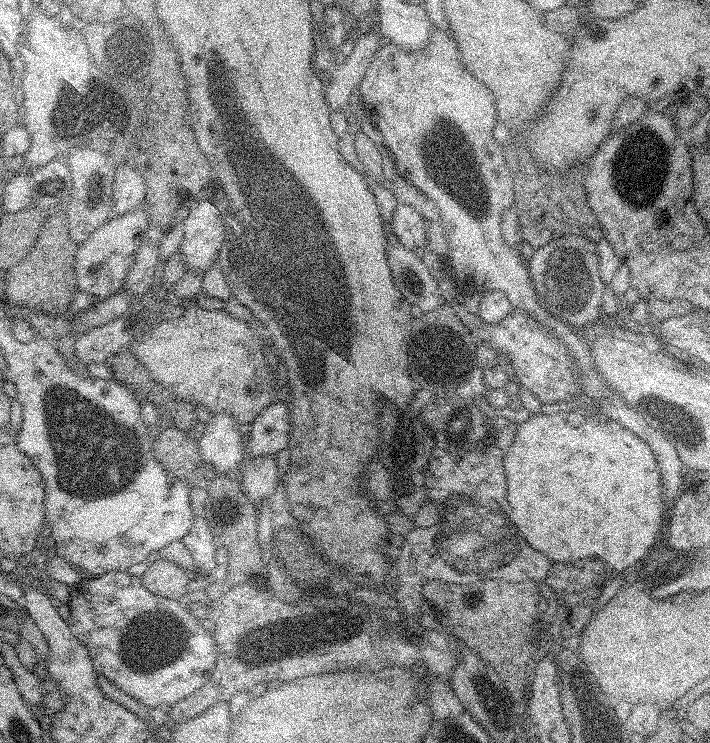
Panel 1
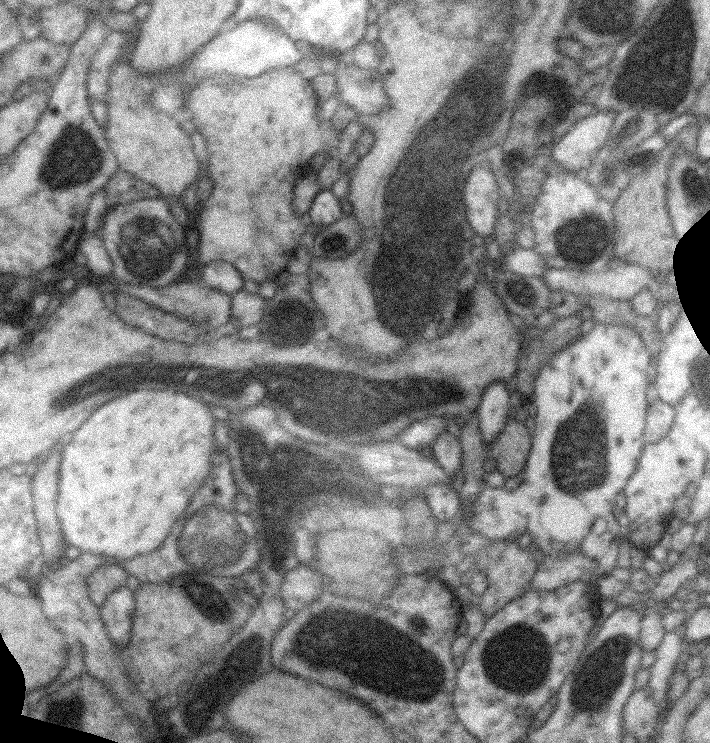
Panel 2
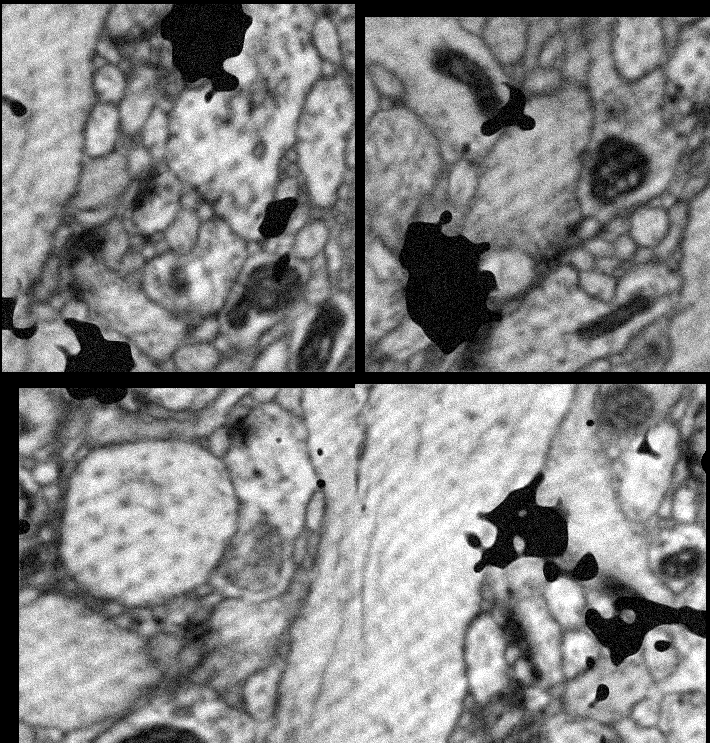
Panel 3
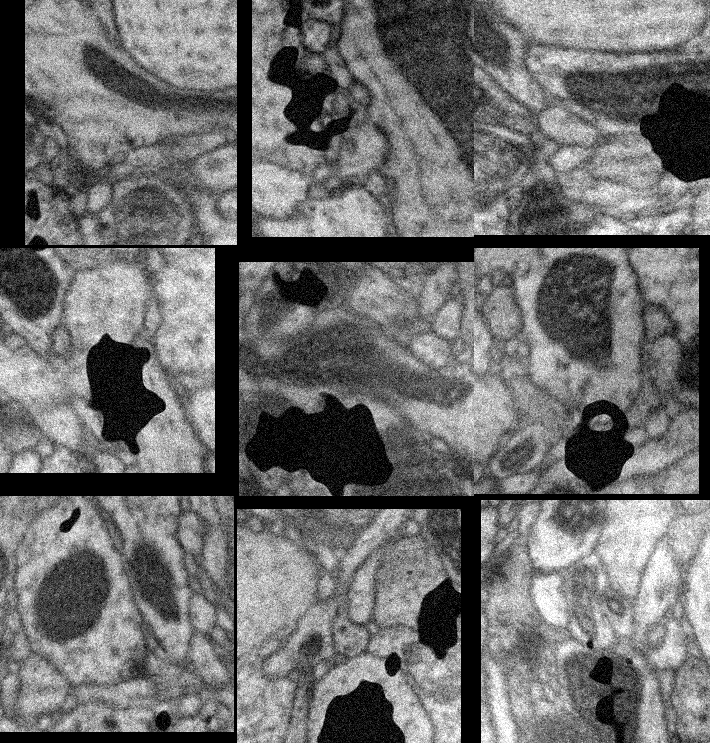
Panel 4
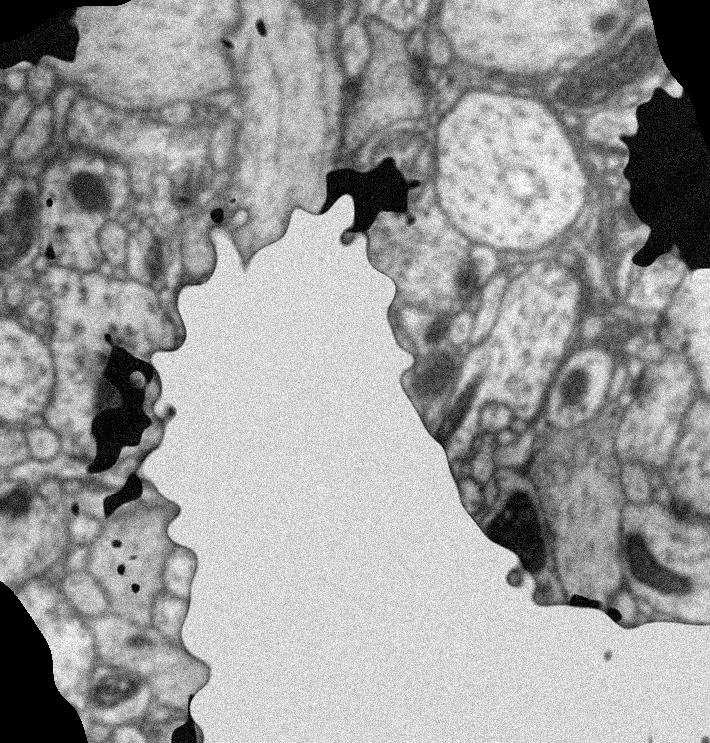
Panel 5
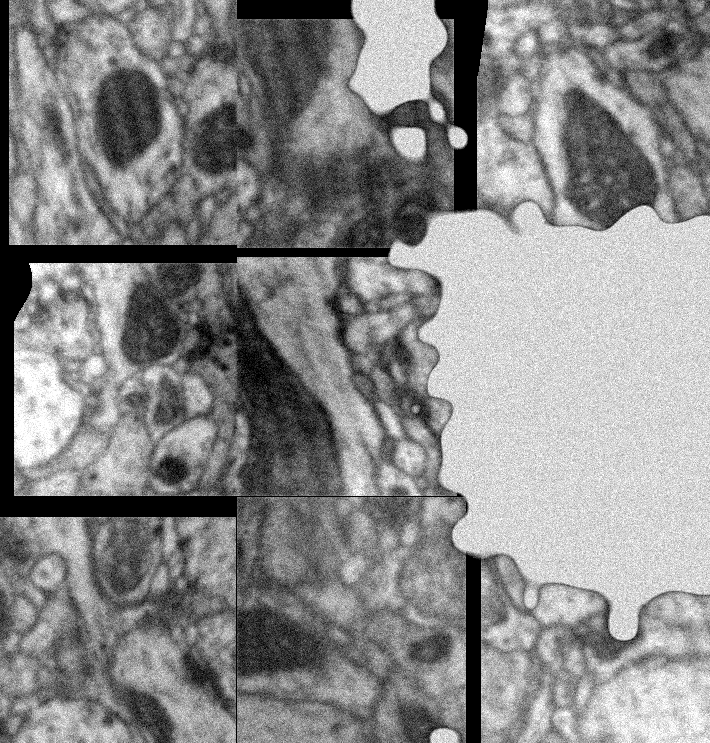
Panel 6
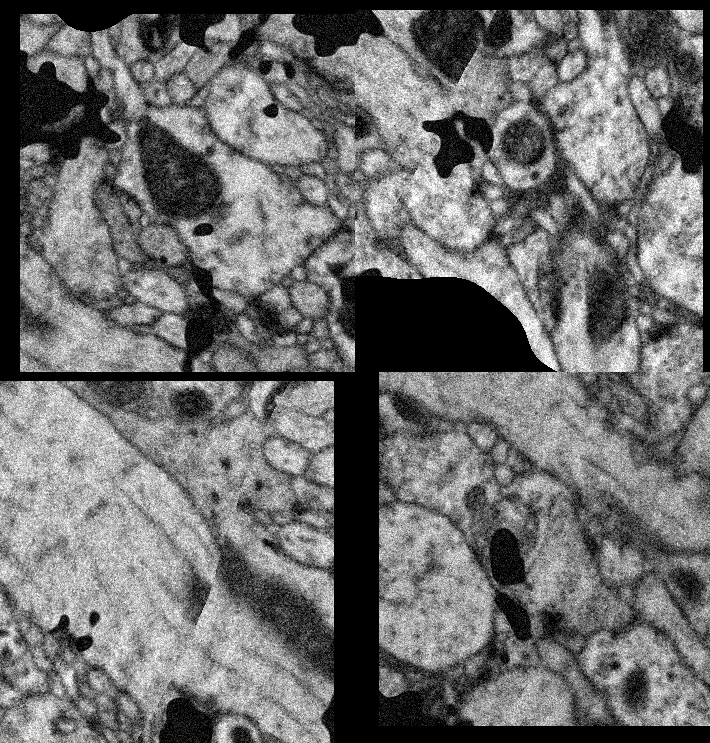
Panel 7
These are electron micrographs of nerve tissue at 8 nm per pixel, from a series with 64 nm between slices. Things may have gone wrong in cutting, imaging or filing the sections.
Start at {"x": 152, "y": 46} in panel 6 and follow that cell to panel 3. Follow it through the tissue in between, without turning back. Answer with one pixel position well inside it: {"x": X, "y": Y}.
{"x": 182, "y": 236}

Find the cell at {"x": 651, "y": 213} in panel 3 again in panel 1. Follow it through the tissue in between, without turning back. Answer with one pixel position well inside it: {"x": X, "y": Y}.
{"x": 406, "y": 227}

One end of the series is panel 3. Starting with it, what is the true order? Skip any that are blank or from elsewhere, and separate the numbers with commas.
3, 5, 7, 1, 6, 4, 2

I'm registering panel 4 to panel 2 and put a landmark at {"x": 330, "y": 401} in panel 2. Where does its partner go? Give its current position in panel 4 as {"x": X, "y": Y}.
{"x": 340, "y": 354}

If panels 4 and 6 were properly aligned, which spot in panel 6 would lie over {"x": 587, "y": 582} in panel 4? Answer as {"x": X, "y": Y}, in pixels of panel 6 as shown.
{"x": 165, "y": 410}

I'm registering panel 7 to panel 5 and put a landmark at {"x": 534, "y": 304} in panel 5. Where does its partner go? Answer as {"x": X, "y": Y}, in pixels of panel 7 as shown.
{"x": 615, "y": 150}

